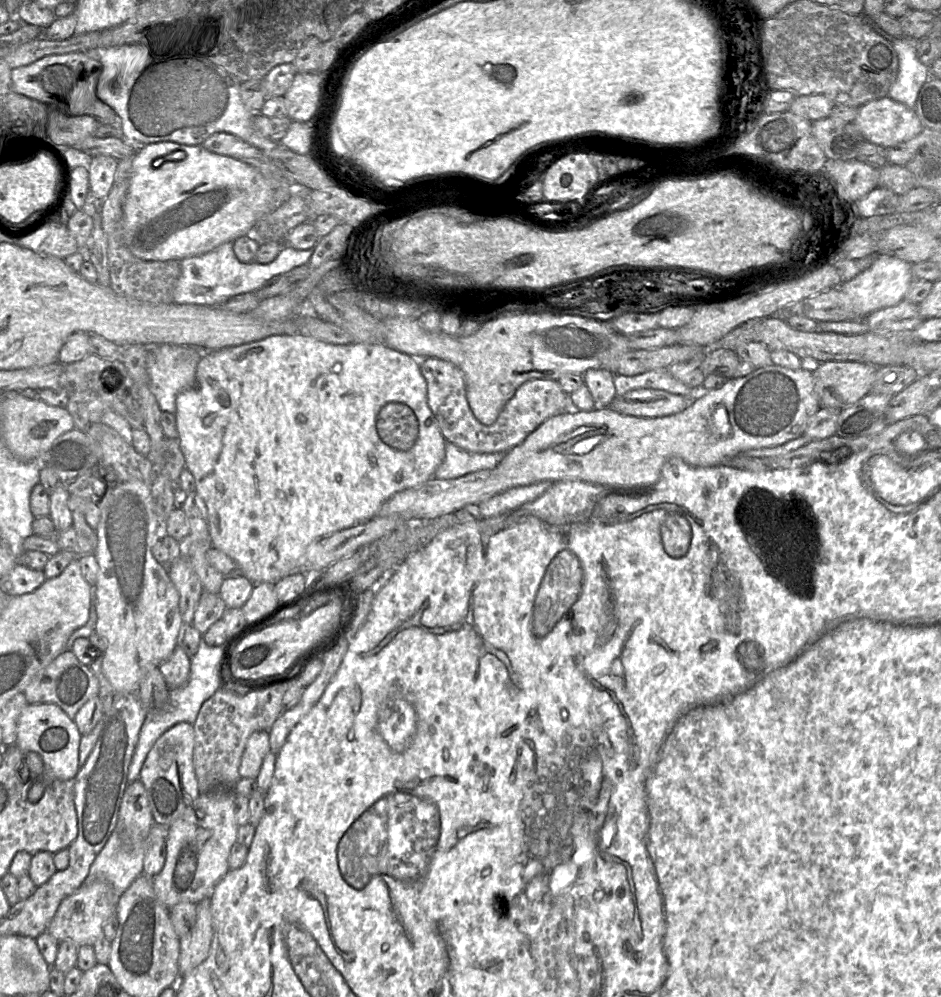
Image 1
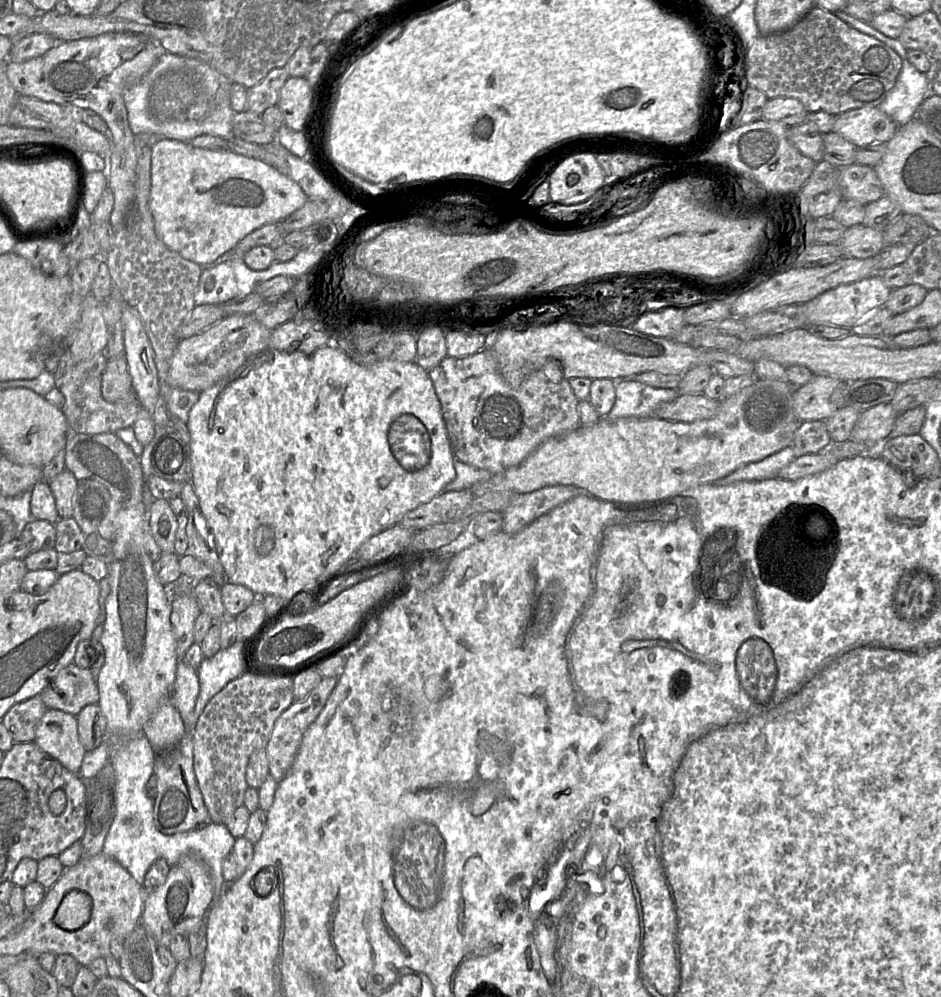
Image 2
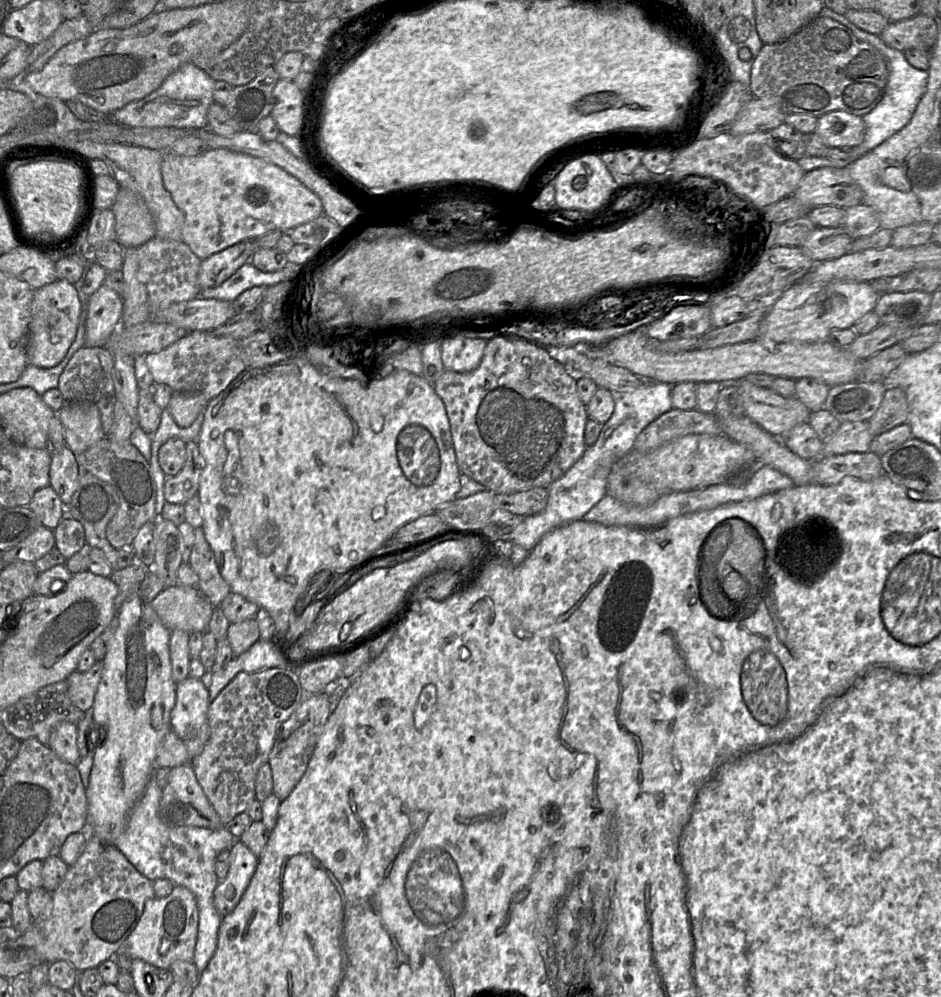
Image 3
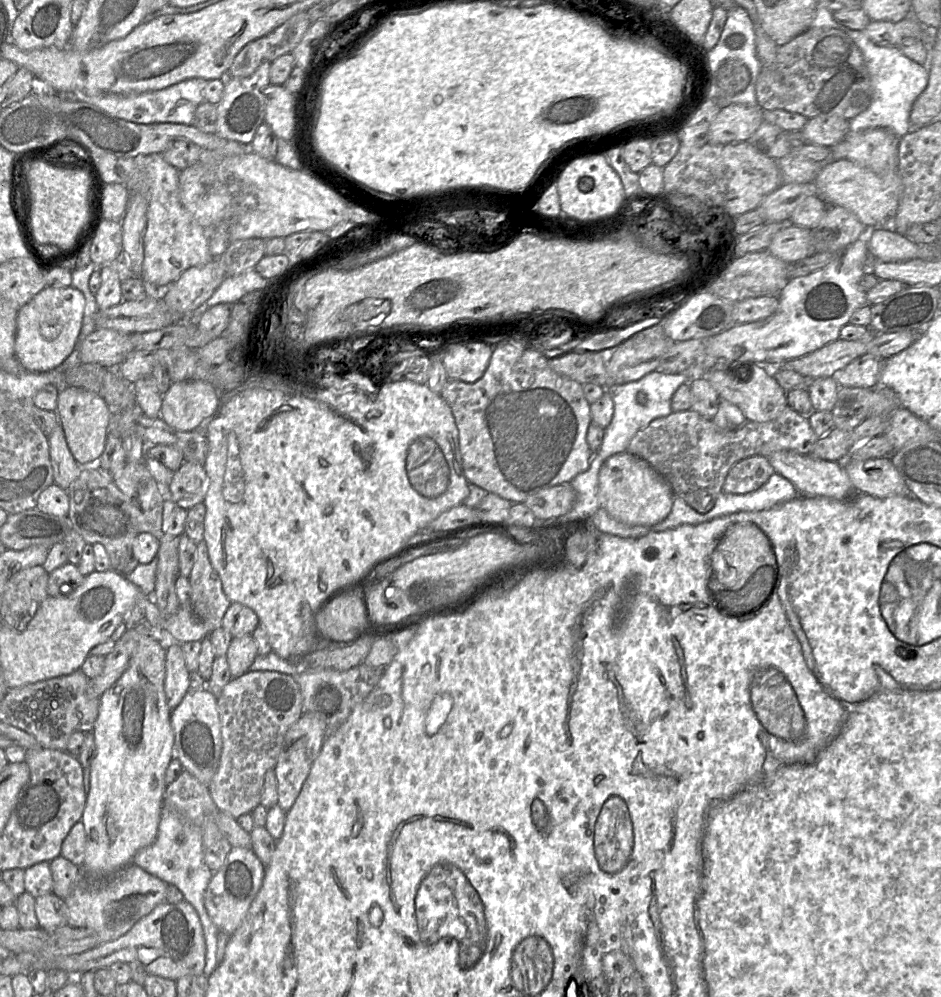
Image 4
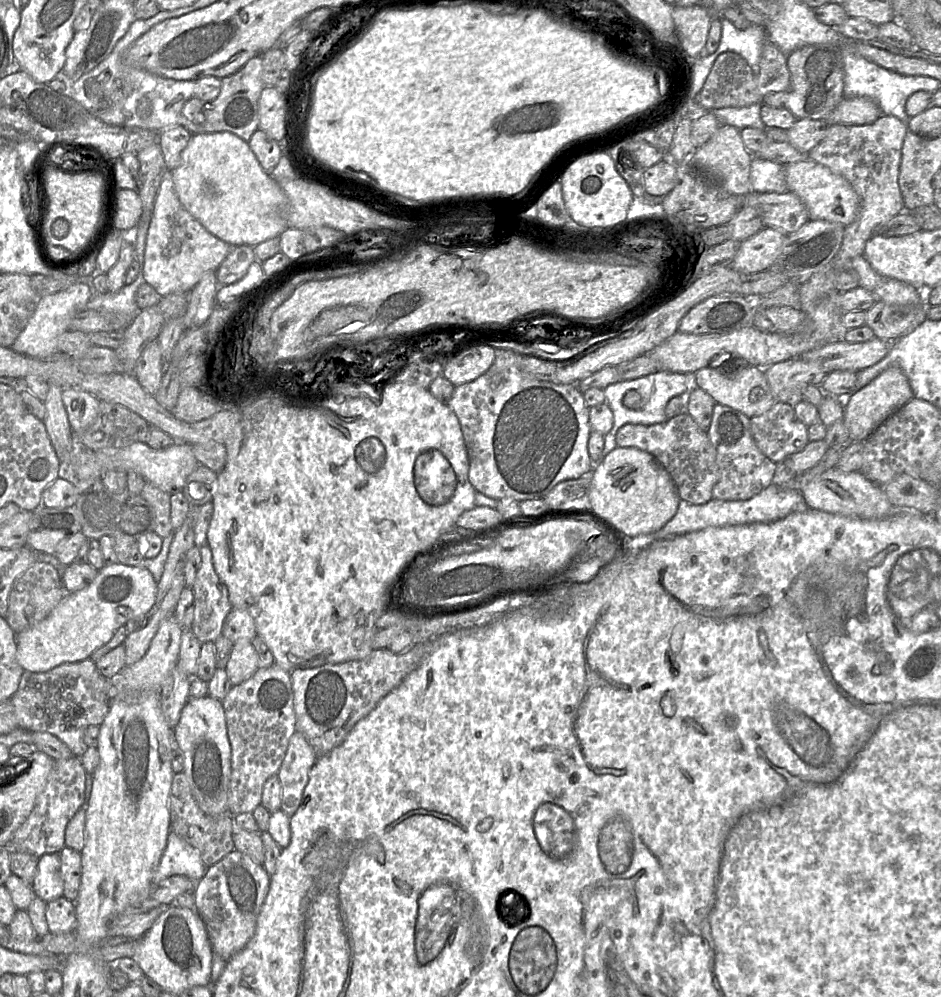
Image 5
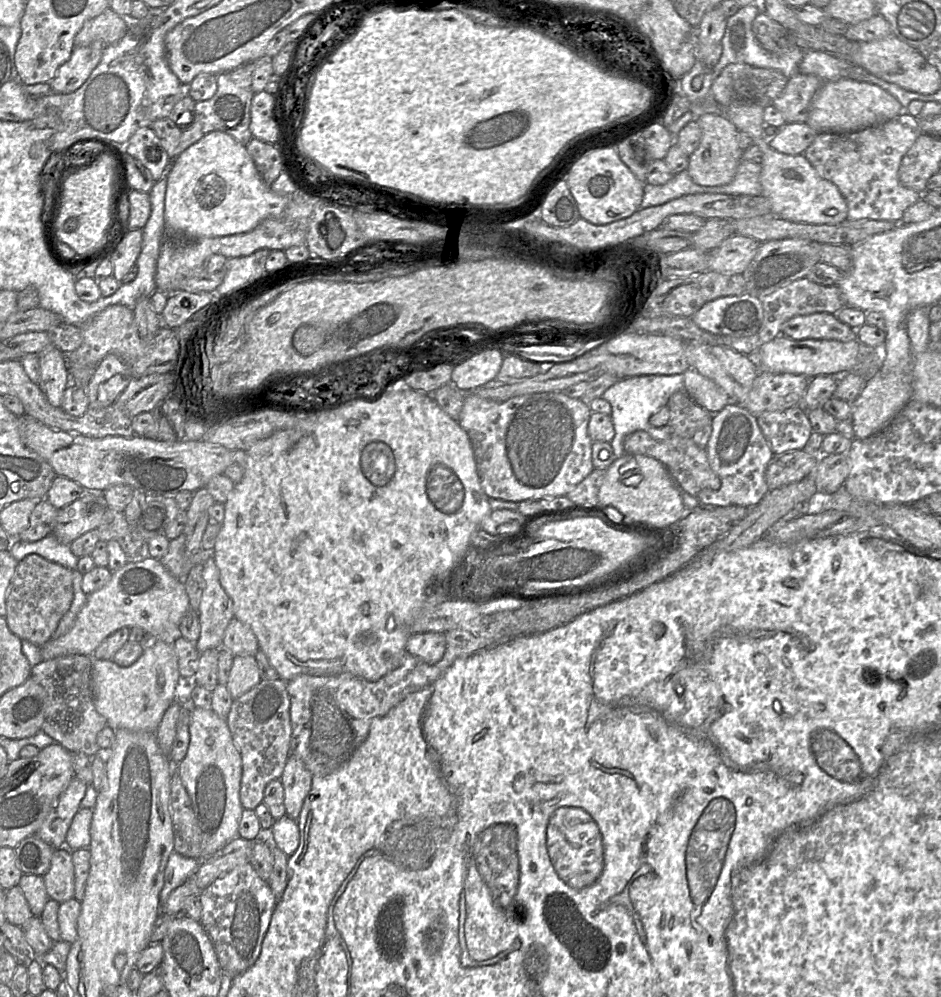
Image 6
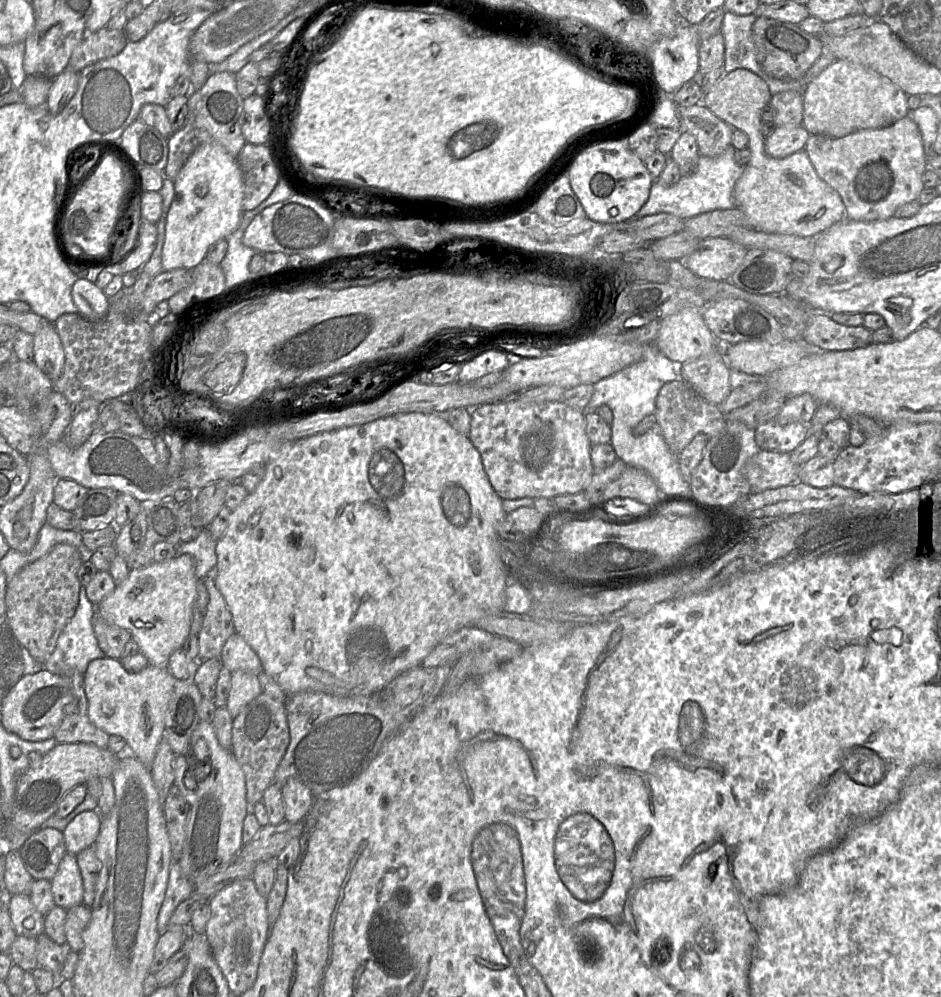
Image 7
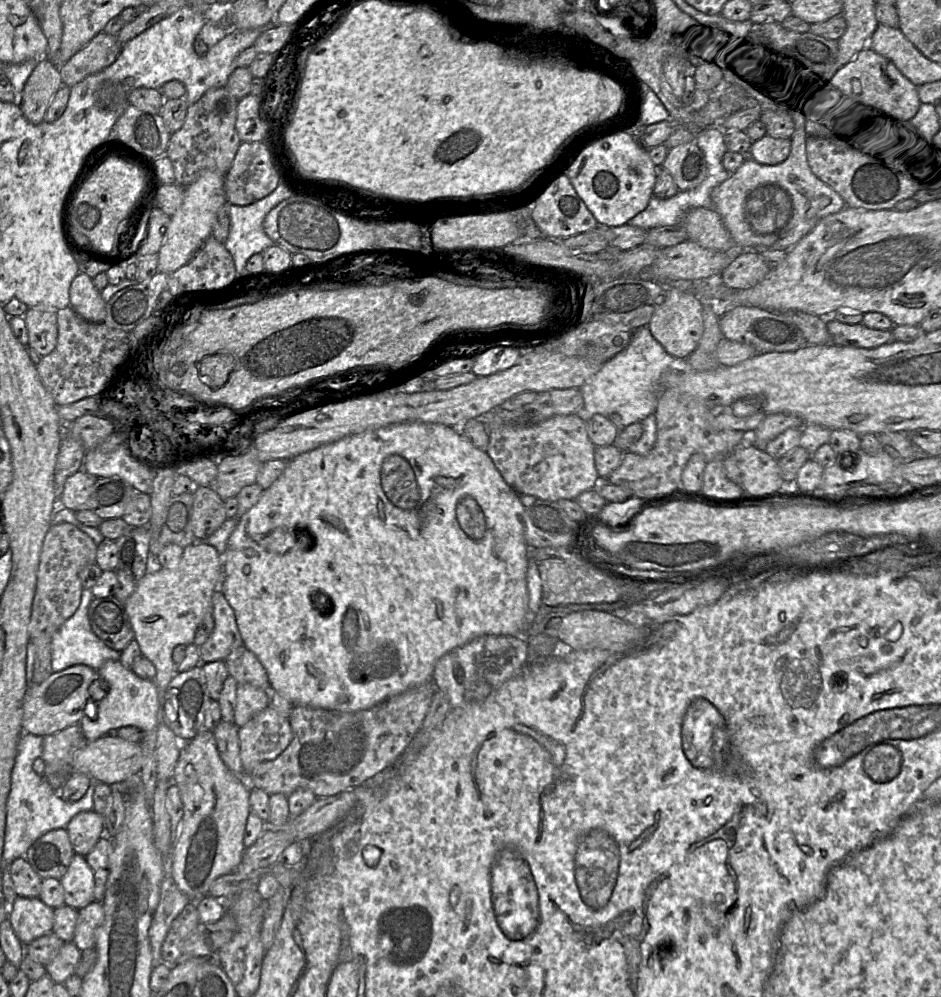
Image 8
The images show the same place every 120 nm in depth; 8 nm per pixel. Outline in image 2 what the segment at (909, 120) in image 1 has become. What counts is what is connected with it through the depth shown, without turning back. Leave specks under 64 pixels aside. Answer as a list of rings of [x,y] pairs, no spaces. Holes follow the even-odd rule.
[[[878,107],[849,110],[835,117],[833,132],[852,142],[857,148],[887,143],[899,126]]]

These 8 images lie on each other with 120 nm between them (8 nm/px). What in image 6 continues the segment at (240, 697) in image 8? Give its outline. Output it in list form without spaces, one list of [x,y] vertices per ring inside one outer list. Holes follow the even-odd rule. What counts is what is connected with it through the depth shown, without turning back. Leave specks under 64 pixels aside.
[[[234,656],[227,688],[233,699],[248,692],[261,681],[254,656]]]

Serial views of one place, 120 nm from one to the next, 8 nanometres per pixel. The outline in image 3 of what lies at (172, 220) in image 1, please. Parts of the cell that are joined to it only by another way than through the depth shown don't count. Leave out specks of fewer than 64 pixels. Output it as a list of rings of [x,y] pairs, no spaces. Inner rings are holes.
[[[227,148],[209,149],[208,151],[195,156],[183,156],[177,155],[170,151],[163,151],[161,173],[165,188],[168,190],[173,201],[185,216],[185,222],[181,234],[181,241],[187,244],[190,247],[191,251],[200,260],[204,260],[212,254],[220,252],[227,247],[230,247],[241,241],[254,240],[269,231],[280,230],[283,233],[290,232],[296,226],[314,220],[315,218],[323,214],[323,205],[320,198],[287,171],[265,159],[250,156],[245,153],[235,152]]]

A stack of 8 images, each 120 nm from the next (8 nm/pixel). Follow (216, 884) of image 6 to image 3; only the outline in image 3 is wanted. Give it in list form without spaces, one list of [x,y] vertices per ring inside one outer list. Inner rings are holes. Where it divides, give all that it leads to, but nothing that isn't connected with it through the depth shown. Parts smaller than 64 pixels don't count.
[[[238,839],[229,848],[229,853],[228,874],[214,891],[214,906],[222,918],[233,912],[241,901],[259,859]]]

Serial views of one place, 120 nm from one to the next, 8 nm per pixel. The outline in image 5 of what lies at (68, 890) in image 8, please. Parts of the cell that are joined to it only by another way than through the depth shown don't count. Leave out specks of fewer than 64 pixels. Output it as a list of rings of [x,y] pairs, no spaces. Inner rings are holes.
[[[59,853],[44,854],[39,858],[32,888],[36,897],[44,900],[46,903],[63,896],[64,881],[61,876]]]

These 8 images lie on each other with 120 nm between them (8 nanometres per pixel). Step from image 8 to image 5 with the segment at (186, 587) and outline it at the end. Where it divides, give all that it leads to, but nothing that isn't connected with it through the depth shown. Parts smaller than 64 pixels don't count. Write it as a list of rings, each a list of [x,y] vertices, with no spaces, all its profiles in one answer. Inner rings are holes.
[[[115,563],[104,566],[95,579],[84,589],[67,593],[52,612],[33,627],[16,634],[16,659],[24,671],[46,672],[63,663],[88,659],[99,647],[106,644],[116,630],[131,619],[143,619],[155,603],[157,583],[152,574],[142,566]]]

